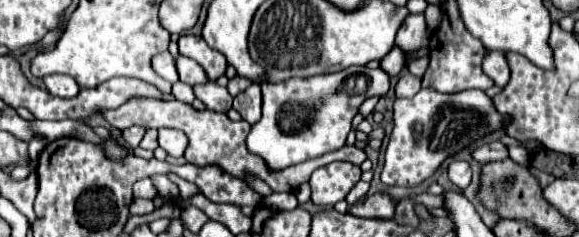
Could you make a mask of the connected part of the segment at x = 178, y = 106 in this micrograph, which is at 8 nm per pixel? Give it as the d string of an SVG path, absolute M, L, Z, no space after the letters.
M135 98L135 100L129 100L127 104L123 104L121 108L117 110L111 110L111 112L105 112L103 114L115 128L119 130L125 130L129 126L145 126L145 128L179 128L187 134L189 138L189 148L185 152L185 160L189 164L195 164L199 168L205 168L205 166L217 166L221 168L223 172L243 180L245 176L255 176L263 182L267 182L271 186L273 192L295 192L301 184L309 182L313 170L317 170L319 166L325 166L325 164L331 164L335 160L347 160L351 164L361 164L367 156L361 148L357 146L345 146L345 148L339 148L335 152L329 152L325 156L319 156L315 160L305 160L297 166L289 166L285 168L285 172L269 172L267 164L251 154L245 146L245 138L251 130L251 126L245 122L245 120L239 120L239 122L233 122L227 118L227 114L219 114L219 112L213 112L213 110L195 110L193 106L185 104L185 102L179 102L179 100L159 100L159 98Z

